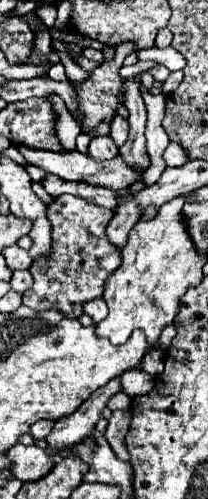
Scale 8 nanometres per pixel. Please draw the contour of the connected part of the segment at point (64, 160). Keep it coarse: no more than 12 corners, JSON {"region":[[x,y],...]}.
{"region":[[18,150],[26,162],[62,180],[80,180],[116,192],[144,170],[72,152]]}

